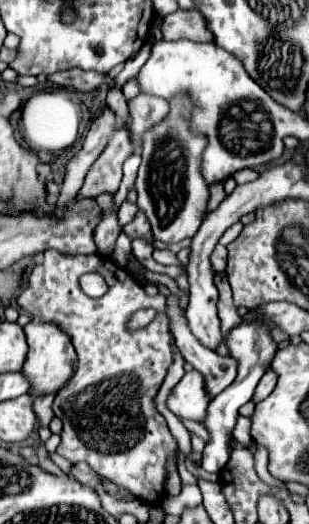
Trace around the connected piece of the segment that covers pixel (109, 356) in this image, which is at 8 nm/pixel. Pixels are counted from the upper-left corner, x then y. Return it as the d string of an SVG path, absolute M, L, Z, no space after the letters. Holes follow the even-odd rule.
M54 249L44 253L44 261L36 265L28 277L28 285L16 297L20 309L32 315L40 323L54 323L58 325L70 339L78 353L78 365L70 381L56 393L52 411L58 419L62 419L62 441L58 445L58 455L70 459L72 463L86 461L92 469L100 469L98 473L116 485L130 489L138 499L148 503L158 503L164 497L164 481L168 479L168 459L174 457L178 463L178 445L172 437L164 417L158 413L154 405L154 397L166 377L166 371L172 363L172 349L170 349L170 331L168 331L168 317L164 317L166 299L162 295L148 297L138 283L138 279L126 269L116 265L110 257L102 257L98 253L92 255L76 255L66 257ZM84 273L100 273L108 283L108 293L92 299L84 295L78 285L78 279ZM142 307L156 309L154 321L130 333L126 323L130 315Z

